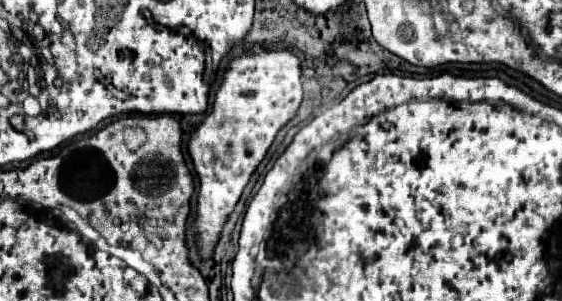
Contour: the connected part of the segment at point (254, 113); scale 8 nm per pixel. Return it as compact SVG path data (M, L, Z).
M286 50L280 52L262 52L256 56L242 56L228 64L228 70L224 74L224 80L220 88L216 90L214 108L212 112L202 120L198 130L190 136L188 152L194 162L194 168L200 178L200 194L198 194L198 218L194 224L194 230L198 232L198 246L202 258L210 258L212 250L218 242L220 230L228 218L228 214L234 210L244 186L250 180L250 174L256 170L260 160L264 158L266 150L270 148L272 140L276 138L278 130L294 118L298 106L302 100L302 74L300 74L300 60Z

